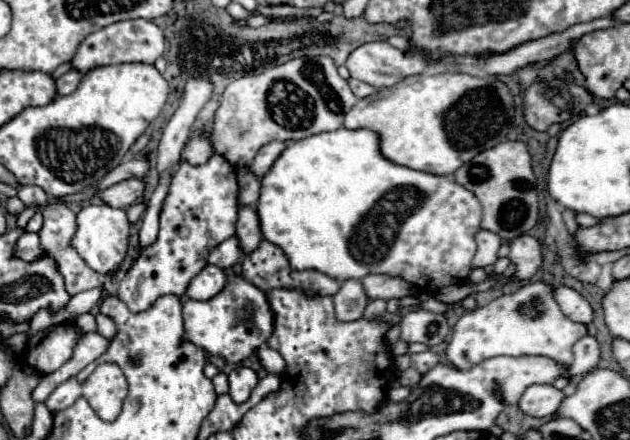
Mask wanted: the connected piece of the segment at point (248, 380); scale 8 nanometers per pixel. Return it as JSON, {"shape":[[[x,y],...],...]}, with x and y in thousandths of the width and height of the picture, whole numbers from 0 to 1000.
{"shape":[[[378,832],[371,836],[365,850],[365,900],[375,918],[384,918],[394,909],[397,891],[403,886],[403,877],[410,873],[410,850],[400,841],[400,836],[390,836],[390,832]]]}

